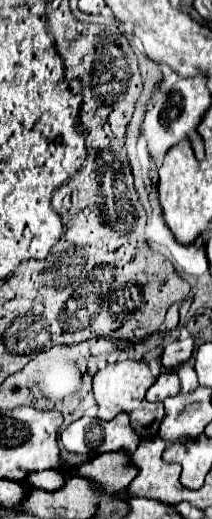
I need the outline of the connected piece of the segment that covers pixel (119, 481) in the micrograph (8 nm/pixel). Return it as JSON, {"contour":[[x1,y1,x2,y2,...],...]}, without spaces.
{"contour":[[118,450,94,456,74,472,80,472,80,476,88,476,90,480,98,482,100,488,110,494,128,488,128,484,136,478,138,468,132,464,128,452]]}

